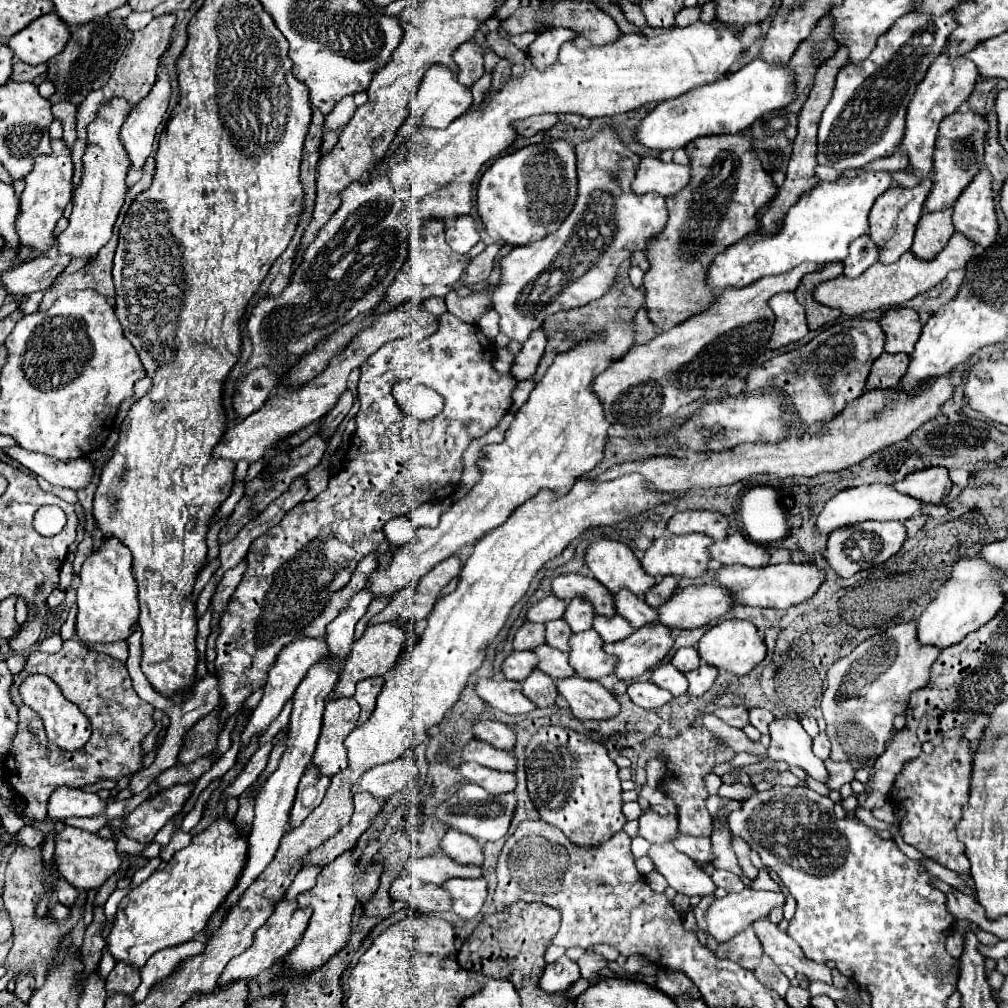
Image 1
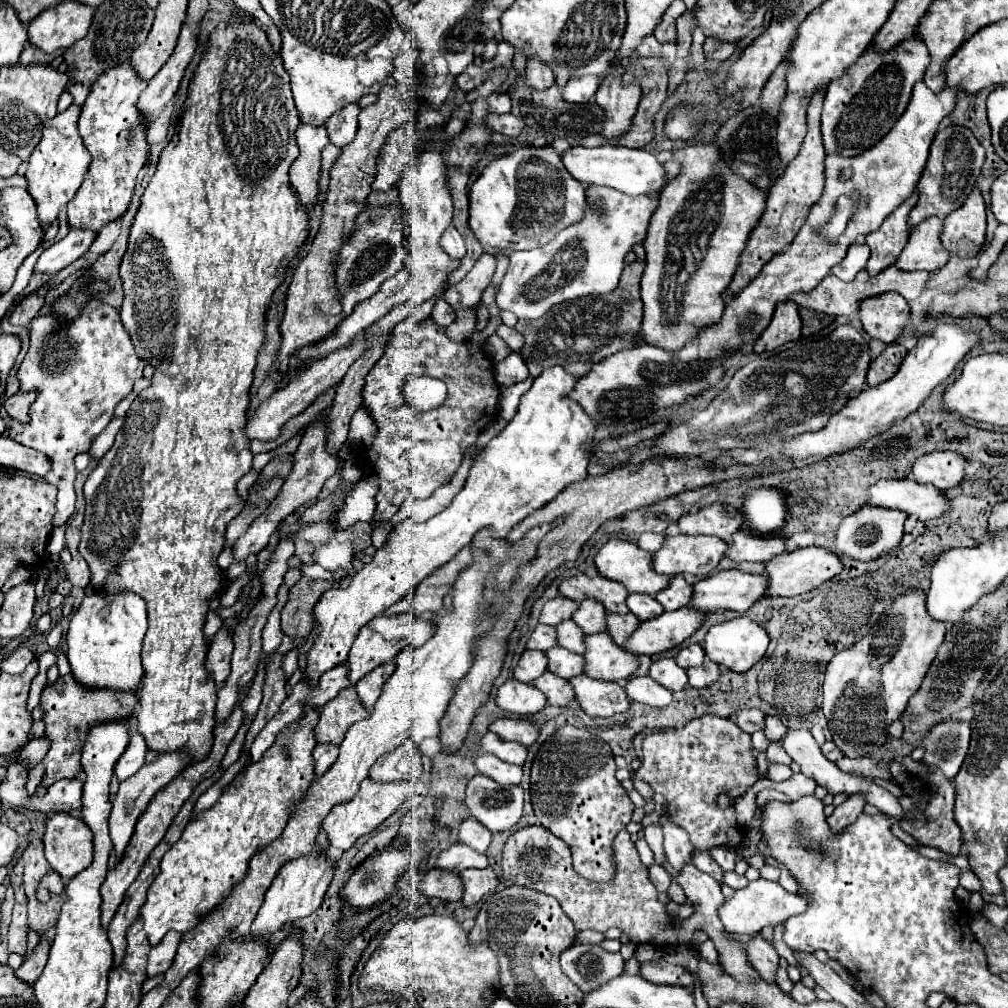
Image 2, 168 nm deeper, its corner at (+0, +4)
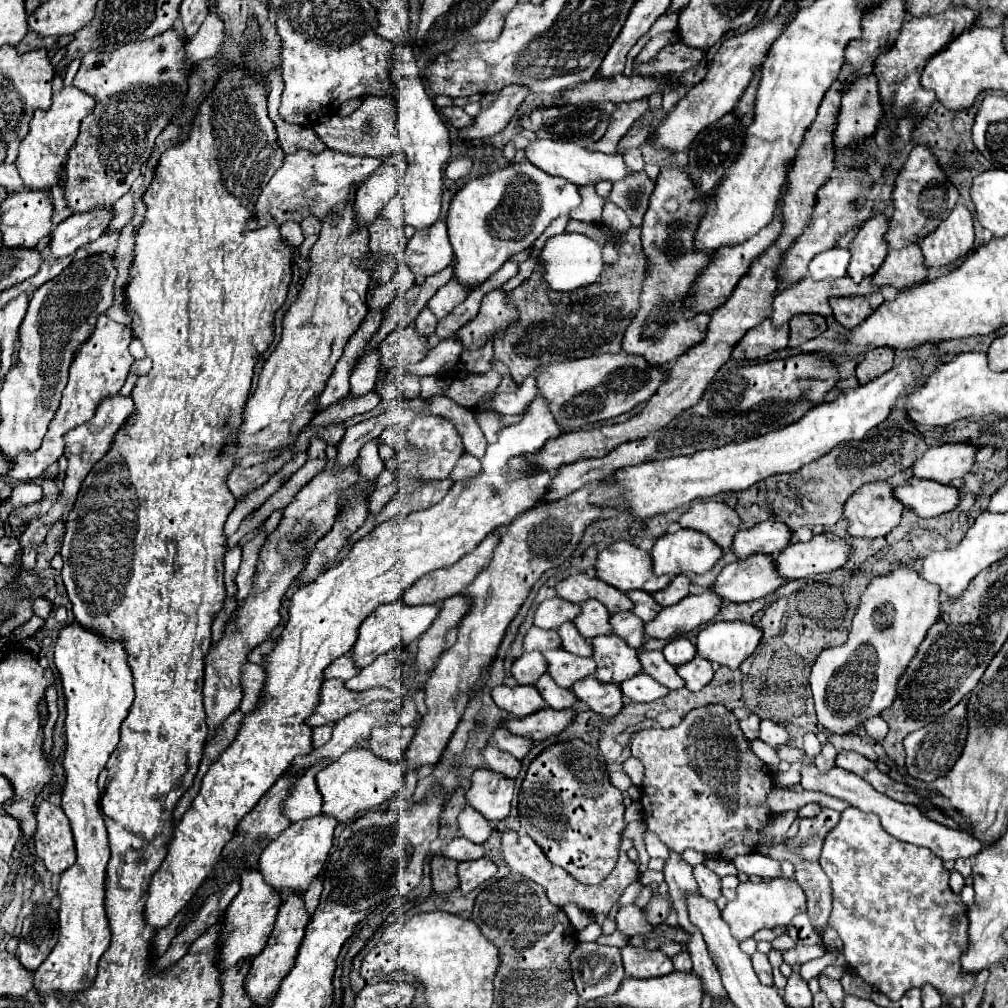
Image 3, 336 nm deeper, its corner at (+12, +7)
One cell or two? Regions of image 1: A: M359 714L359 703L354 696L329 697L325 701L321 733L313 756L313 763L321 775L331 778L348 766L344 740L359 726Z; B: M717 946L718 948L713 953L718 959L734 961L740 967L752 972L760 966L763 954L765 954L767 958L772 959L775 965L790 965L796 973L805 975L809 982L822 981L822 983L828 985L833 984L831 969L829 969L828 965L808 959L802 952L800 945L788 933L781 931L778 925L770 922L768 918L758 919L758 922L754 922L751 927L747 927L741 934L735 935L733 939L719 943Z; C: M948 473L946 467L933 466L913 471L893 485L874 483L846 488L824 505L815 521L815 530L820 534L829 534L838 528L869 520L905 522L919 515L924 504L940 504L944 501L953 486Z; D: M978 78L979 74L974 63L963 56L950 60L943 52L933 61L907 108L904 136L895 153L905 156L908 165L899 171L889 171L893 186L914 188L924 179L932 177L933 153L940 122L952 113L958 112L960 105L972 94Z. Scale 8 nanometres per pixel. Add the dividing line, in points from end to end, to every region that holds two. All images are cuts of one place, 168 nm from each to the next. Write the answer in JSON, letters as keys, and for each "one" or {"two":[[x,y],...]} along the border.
{"A":"one","B":{"two":[[751,926],[759,940],[764,953]]},"C":{"two":[[892,485],[901,492],[919,498],[923,504]]},"D":"one"}

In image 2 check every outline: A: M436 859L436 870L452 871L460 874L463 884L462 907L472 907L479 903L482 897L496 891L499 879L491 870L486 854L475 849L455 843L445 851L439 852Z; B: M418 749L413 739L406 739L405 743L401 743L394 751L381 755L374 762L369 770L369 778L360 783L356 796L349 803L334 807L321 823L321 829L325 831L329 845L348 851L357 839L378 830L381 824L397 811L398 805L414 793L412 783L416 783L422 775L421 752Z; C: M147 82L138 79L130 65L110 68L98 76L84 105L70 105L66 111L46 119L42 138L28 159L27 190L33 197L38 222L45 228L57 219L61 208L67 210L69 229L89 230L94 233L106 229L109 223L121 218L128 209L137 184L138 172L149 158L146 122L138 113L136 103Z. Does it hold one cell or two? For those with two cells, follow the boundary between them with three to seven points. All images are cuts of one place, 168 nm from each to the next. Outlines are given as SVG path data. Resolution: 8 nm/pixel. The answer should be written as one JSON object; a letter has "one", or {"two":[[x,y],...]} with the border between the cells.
{"A":{"two":[[488,866],[483,868],[466,868],[459,873]]},"B":{"two":[[369,778],[374,781],[384,782],[408,780],[411,783]]},"C":{"two":[[81,106],[77,130],[82,144],[90,155],[90,162],[82,182],[65,207]]}}

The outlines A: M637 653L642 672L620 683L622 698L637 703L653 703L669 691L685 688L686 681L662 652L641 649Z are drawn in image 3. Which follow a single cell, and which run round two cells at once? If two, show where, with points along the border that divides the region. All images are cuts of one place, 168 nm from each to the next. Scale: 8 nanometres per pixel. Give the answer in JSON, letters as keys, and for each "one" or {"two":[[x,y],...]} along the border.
{"A":{"two":[[642,671],[651,675],[669,690]]}}

